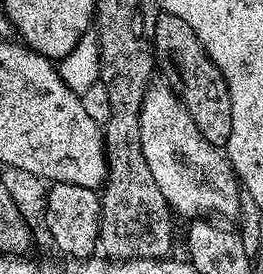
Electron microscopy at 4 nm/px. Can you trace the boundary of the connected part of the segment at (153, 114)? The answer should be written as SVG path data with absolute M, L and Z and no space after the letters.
M167 84L156 85L149 85L142 100L140 131L142 156L146 156L162 196L177 215L185 214L188 220L211 215L211 210L216 214L238 213L242 187L232 163L198 132L198 124L194 124L180 97Z

